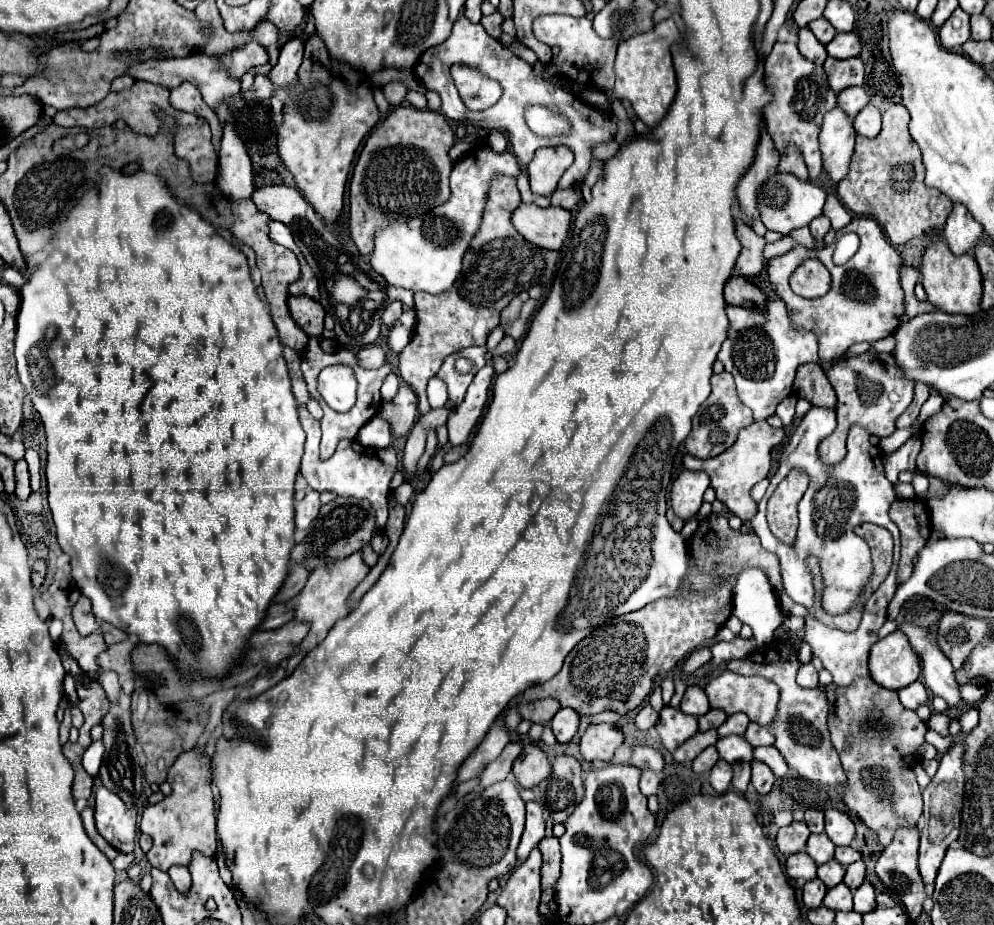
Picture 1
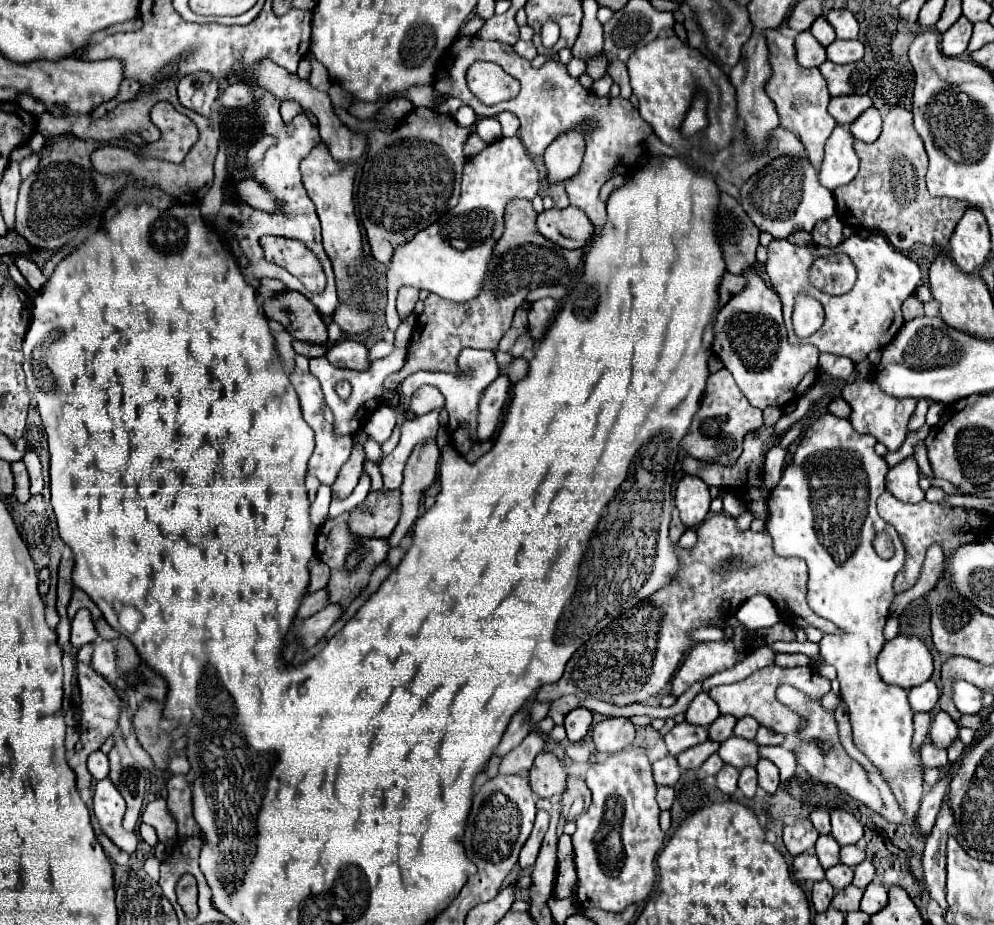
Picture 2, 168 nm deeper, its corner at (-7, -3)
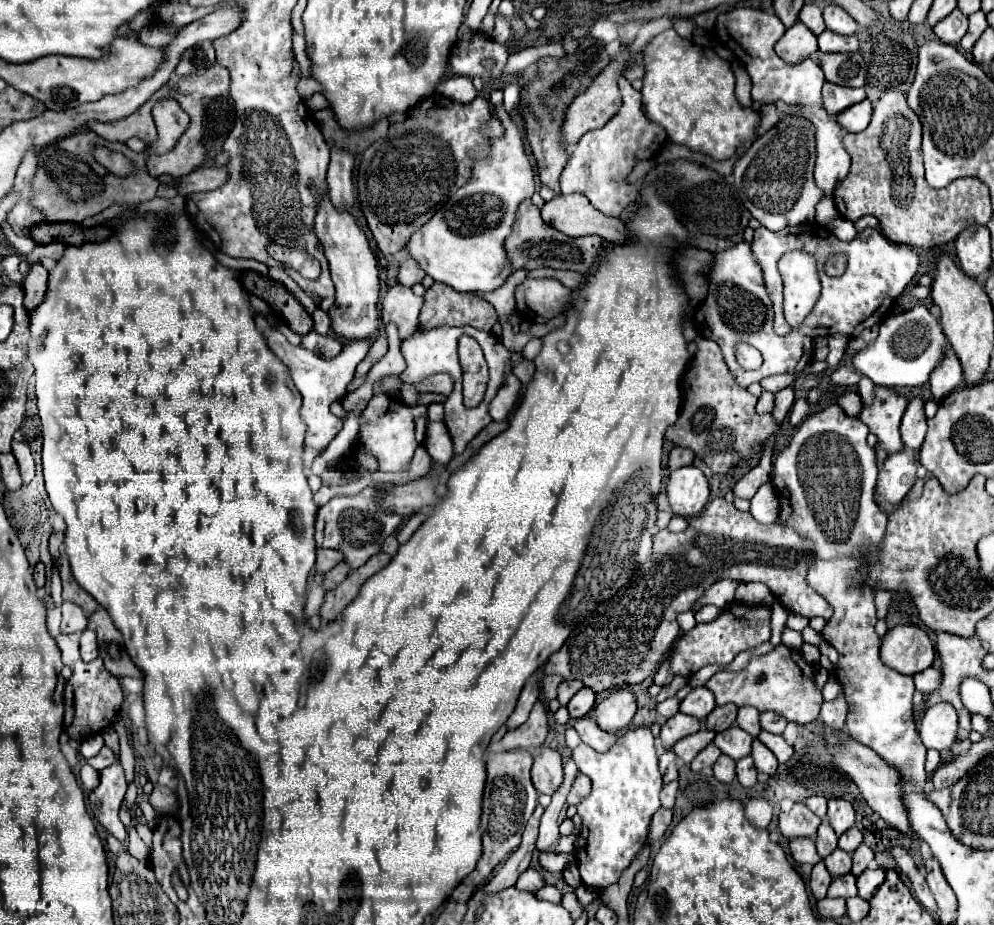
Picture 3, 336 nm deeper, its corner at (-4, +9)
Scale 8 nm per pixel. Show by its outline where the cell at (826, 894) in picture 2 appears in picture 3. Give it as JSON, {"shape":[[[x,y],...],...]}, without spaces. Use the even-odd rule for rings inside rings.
{"shape":[[[818,862],[818,864],[814,866],[814,870],[812,870],[812,876],[810,876],[810,890],[812,890],[814,898],[818,898],[818,900],[824,898],[828,886],[830,886],[830,882],[832,882],[832,876],[828,874],[824,862]]]}

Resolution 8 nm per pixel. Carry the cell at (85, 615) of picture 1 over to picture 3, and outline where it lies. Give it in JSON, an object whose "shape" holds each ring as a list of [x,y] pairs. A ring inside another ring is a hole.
{"shape":[[[62,602],[62,624],[60,624],[62,634],[82,632],[86,626],[88,626],[88,616],[84,614],[84,610],[74,602]]]}

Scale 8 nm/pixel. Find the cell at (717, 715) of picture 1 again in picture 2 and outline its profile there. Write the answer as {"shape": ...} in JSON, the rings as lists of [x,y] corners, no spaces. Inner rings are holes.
{"shape":[[[719,716],[711,726],[709,726],[709,740],[715,742],[723,742],[729,736],[733,736],[733,726],[735,726],[735,718],[733,716]]]}

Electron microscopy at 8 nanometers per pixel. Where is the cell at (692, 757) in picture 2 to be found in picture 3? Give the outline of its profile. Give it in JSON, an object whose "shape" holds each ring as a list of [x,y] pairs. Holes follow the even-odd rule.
{"shape":[[[700,730],[700,732],[690,734],[690,736],[682,738],[680,742],[676,742],[672,750],[684,764],[690,764],[696,758],[696,754],[714,740],[714,736],[716,736],[716,732],[712,732],[712,730]]]}

